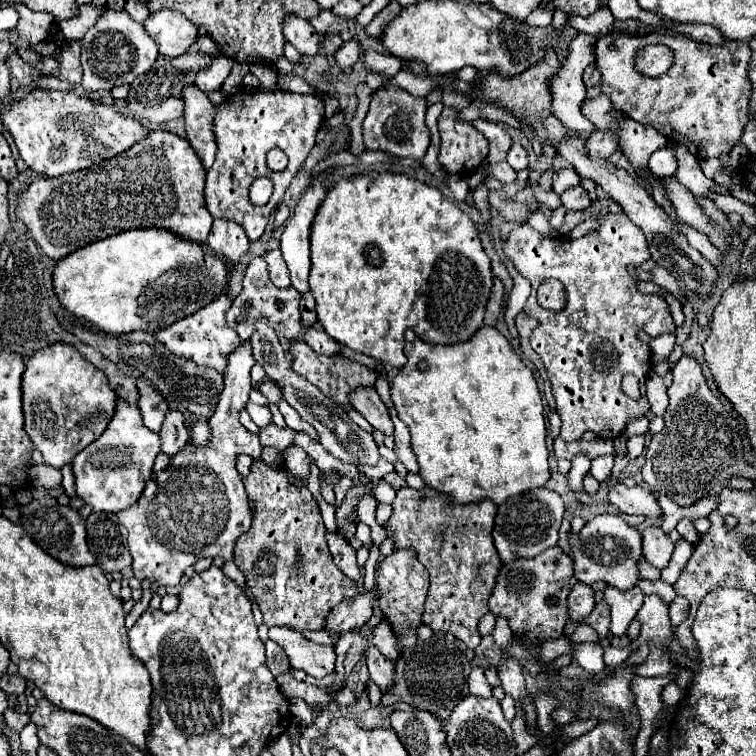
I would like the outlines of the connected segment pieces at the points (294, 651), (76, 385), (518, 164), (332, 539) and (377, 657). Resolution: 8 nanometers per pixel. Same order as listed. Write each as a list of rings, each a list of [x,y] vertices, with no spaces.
[[[269,628],[269,638],[277,642],[291,660],[291,668],[303,670],[313,678],[325,678],[335,672],[335,650],[333,646],[319,646],[303,638],[303,634],[291,628]]]
[[[55,342],[37,350],[23,372],[23,412],[25,432],[45,462],[53,468],[69,464],[75,454],[95,442],[115,414],[119,396],[111,390],[103,370],[95,368],[79,350],[65,342]]]
[[[515,142],[515,144],[511,146],[509,154],[507,154],[507,162],[509,162],[513,168],[529,168],[529,158],[527,158],[527,156],[529,156],[527,150],[525,150],[519,142]]]
[[[337,532],[335,534],[329,534],[327,536],[327,542],[329,542],[329,552],[333,556],[333,562],[337,564],[337,568],[351,580],[359,580],[361,578],[361,570],[355,562],[355,550],[349,546],[349,542],[339,536]]]
[[[369,646],[367,652],[367,666],[369,666],[369,676],[379,684],[381,690],[387,690],[393,678],[393,660],[387,660],[375,646]]]

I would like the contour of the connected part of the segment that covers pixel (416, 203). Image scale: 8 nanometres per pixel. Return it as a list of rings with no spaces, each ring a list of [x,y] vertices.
[[[381,172],[381,174],[353,174],[353,176],[343,176],[331,186],[327,192],[325,202],[321,204],[313,224],[311,224],[311,274],[309,274],[309,288],[311,294],[317,302],[317,320],[325,328],[329,336],[333,336],[337,342],[349,346],[353,352],[361,352],[367,356],[373,356],[375,360],[381,360],[387,366],[401,368],[406,364],[406,356],[403,354],[405,348],[405,330],[411,328],[423,342],[427,344],[459,344],[467,342],[481,326],[483,326],[483,316],[485,308],[491,296],[491,286],[493,286],[493,272],[491,272],[491,260],[481,248],[479,242],[479,232],[473,224],[473,220],[463,212],[455,202],[451,202],[441,190],[427,186],[425,182],[411,178],[407,174],[391,174],[391,172]]]

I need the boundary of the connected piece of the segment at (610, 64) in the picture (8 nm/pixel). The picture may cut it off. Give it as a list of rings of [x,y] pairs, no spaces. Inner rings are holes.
[[[613,30],[601,36],[595,44],[595,66],[601,72],[601,90],[611,96],[613,106],[623,116],[655,128],[669,140],[685,144],[697,160],[729,154],[741,140],[745,124],[749,122],[749,56],[751,48],[747,42],[723,40],[721,46],[711,46],[657,32],[647,36],[629,36]],[[647,44],[665,44],[673,50],[671,74],[647,78],[635,70],[635,54]]]

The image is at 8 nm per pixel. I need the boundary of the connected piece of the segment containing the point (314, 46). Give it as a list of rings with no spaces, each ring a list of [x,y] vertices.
[[[287,16],[283,24],[283,36],[287,42],[291,42],[303,56],[315,56],[319,52],[319,36],[313,30],[313,26],[299,18],[299,16]]]

